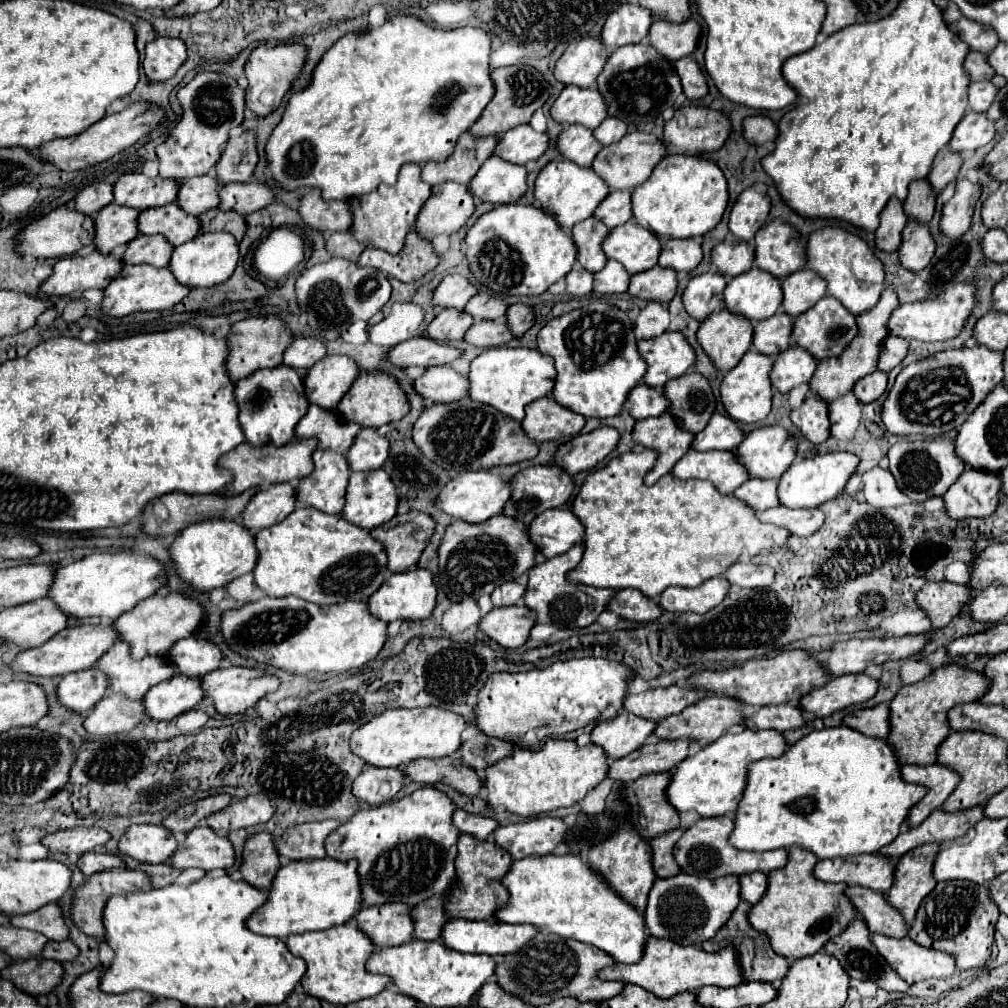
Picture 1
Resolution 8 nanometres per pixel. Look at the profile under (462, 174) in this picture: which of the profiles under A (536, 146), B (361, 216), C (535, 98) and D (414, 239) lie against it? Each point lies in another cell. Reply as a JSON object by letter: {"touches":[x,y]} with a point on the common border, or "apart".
{"A":{"touches":[495,145]},"B":{"touches":[421,178]},"C":{"touches":[481,136]},"D":"apart"}

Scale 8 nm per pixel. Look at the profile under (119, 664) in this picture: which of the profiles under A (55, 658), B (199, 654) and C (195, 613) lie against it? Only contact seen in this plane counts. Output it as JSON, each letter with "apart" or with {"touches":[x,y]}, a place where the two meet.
{"A":{"touches":[104,653]},"B":{"touches":[170,663]},"C":{"touches":[133,657]}}

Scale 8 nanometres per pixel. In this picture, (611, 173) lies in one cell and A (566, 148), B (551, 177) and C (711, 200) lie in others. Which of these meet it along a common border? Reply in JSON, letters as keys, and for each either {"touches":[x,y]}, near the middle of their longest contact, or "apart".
{"A":{"touches":[594,156]},"B":{"touches":[600,177]},"C":{"touches":[650,174]}}

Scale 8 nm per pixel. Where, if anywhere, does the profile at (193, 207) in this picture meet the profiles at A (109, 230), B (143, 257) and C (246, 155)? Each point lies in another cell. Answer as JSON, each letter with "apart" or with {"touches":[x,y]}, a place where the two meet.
{"A":"apart","B":"apart","C":{"touches":[216,178]}}

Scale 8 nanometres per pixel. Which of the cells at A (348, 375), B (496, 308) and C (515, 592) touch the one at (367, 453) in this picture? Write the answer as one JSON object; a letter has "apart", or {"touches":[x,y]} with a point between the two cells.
{"A":"apart","B":"apart","C":"apart"}

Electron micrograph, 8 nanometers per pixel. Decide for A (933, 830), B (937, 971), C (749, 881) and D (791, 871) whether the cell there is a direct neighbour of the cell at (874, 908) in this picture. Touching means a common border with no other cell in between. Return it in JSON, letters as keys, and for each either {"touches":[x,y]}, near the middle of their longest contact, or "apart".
{"A":"apart","B":{"touches":[889,935]},"C":"apart","D":{"touches":[851,901]}}

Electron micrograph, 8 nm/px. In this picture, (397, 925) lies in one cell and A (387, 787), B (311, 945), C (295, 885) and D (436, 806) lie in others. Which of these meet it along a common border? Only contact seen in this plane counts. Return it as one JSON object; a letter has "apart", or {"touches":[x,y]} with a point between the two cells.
{"A":"apart","B":{"touches":[366,933]},"C":{"touches":[358,912]},"D":{"touches":[389,903]}}

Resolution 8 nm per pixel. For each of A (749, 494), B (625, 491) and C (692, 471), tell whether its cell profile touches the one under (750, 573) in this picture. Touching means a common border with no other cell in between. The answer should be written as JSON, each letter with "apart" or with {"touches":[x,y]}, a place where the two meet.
{"A":"apart","B":{"touches":[727,567]},"C":"apart"}

